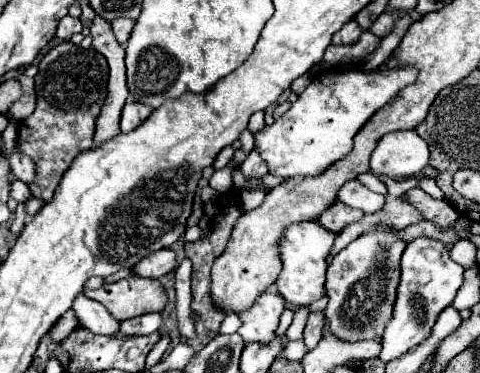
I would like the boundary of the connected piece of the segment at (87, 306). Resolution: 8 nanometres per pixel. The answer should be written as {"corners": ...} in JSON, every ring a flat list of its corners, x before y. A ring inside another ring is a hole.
{"corners":[[83,292,73,300,73,312,77,314,79,326,85,326,93,334,117,334,119,322,95,300,87,298]]}

